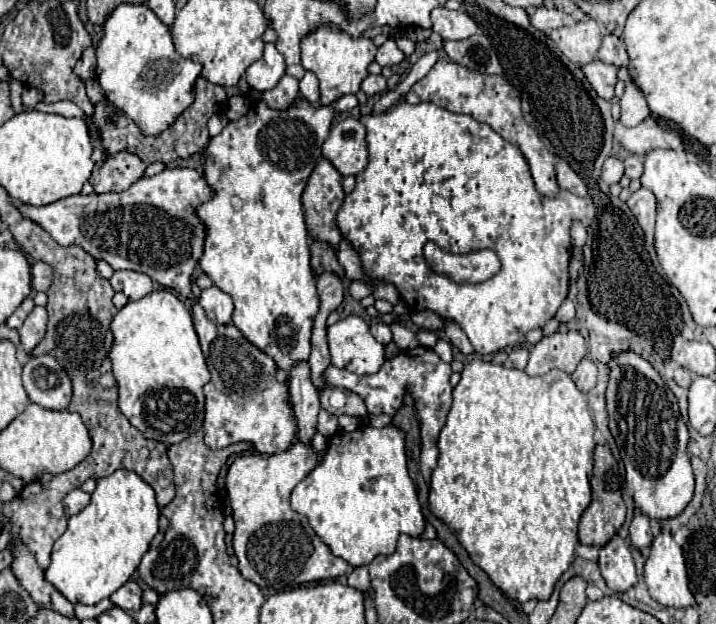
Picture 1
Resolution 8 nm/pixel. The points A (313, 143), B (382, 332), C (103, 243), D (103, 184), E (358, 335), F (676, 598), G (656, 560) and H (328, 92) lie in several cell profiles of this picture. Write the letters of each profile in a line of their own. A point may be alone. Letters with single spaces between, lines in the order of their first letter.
A
B
C
D
E
F G
H

